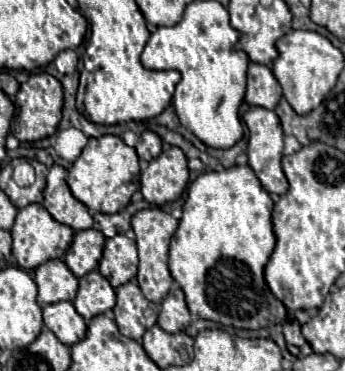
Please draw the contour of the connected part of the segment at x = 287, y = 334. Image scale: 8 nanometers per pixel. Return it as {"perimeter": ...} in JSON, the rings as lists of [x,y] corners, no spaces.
{"perimeter":[[[294,319],[286,321],[283,328],[283,334],[287,345],[302,347],[306,344],[306,341],[301,333],[301,325]]]}

